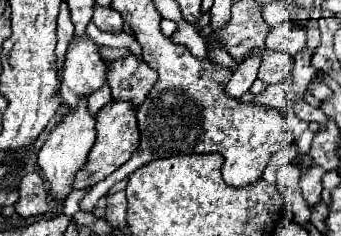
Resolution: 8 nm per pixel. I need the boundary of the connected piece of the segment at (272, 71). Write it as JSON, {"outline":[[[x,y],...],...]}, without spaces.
{"outline":[[[251,50],[250,54],[261,56],[259,79],[267,84],[277,84],[293,72],[293,58],[279,50]]]}

